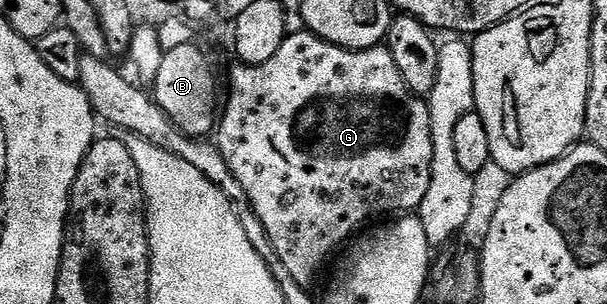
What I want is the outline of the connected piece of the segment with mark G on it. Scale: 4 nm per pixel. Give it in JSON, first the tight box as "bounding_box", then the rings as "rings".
{"bounding_box":[215,31,431,287],"rings":[[[310,31],[288,34],[284,43],[279,47],[279,51],[275,51],[275,55],[271,59],[267,59],[267,63],[258,65],[237,63],[237,66],[230,71],[229,98],[226,101],[224,98],[223,101],[223,116],[215,129],[215,144],[217,150],[223,155],[223,159],[227,159],[227,167],[231,167],[231,175],[235,175],[235,179],[239,179],[239,187],[243,187],[245,200],[251,203],[253,213],[259,219],[259,223],[263,223],[263,227],[267,231],[267,239],[271,239],[271,247],[275,251],[279,263],[283,263],[287,275],[291,275],[291,279],[295,279],[295,283],[306,287],[313,287],[317,276],[321,273],[321,268],[328,263],[329,256],[341,244],[344,246],[354,234],[368,226],[365,224],[368,223],[369,217],[381,217],[384,213],[412,214],[414,211],[420,210],[423,195],[427,195],[427,187],[431,187],[431,115],[429,107],[422,98],[409,90],[403,75],[399,75],[399,67],[395,67],[395,59],[391,59],[388,48],[344,49],[324,41]]]}

